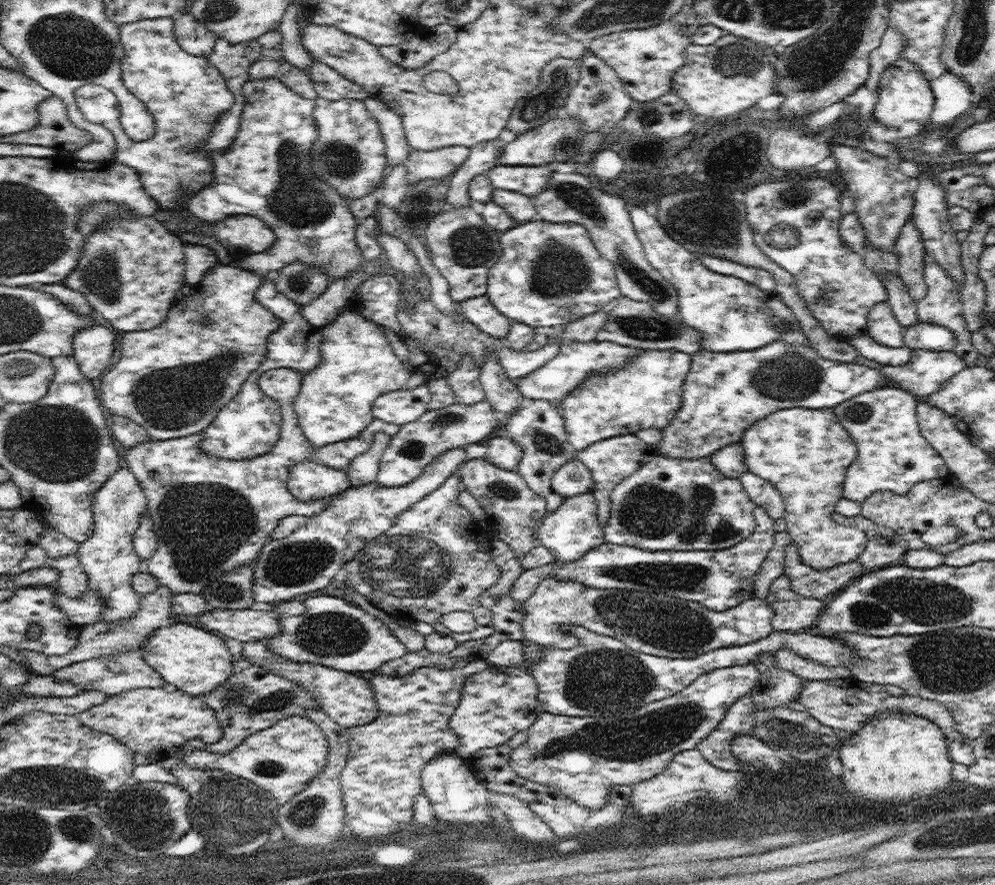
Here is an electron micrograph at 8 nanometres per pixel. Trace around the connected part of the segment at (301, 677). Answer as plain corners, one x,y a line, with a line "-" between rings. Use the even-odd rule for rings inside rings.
260,641
243,642
241,653
243,654
242,663
263,666
265,669
270,669
272,672
285,676
288,680
302,685
305,689
313,690
320,708
334,722
337,722
344,728
349,729
353,726
360,726
364,723
372,722
376,718
377,702
373,697
368,675
358,677
356,673
336,670
336,668
314,664
313,662
298,664
293,660
286,660
283,656
270,652
268,645
264,645

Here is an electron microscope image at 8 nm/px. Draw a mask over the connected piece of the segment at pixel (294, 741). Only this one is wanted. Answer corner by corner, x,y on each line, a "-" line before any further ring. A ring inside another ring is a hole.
289,716
270,728
251,734
227,753
194,749
180,759
190,768
213,768
250,780
272,794
280,807
288,804
324,770
328,751
326,735
315,722
306,716

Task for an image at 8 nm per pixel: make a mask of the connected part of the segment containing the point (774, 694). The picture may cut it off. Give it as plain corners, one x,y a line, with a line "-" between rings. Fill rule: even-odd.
763,652
754,664
759,672
759,682
749,693
756,709
765,711
796,703
802,690
801,678
793,672
778,668
776,661
777,656
773,652

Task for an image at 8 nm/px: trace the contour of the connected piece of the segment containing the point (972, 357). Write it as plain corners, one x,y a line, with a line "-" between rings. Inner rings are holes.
928,262
925,265
924,278
927,293
922,300
917,302
918,321
934,326
944,326
952,331
956,335
956,346
954,346
953,352
964,361
967,368
976,366
979,354
972,345
972,334
966,326
963,304
960,300
960,289
958,289
951,276
948,276
948,273
935,262

